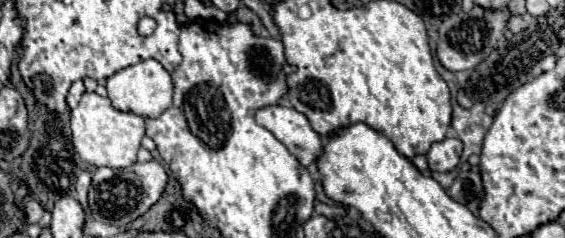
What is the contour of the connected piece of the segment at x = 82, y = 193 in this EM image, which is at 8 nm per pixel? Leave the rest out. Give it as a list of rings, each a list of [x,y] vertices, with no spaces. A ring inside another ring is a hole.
[[[84,171],[78,175],[76,179],[76,191],[78,191],[78,201],[82,203],[82,207],[86,209],[88,203],[86,203],[86,195],[88,195],[88,187],[90,187],[90,179],[92,179],[92,173],[90,171]]]

